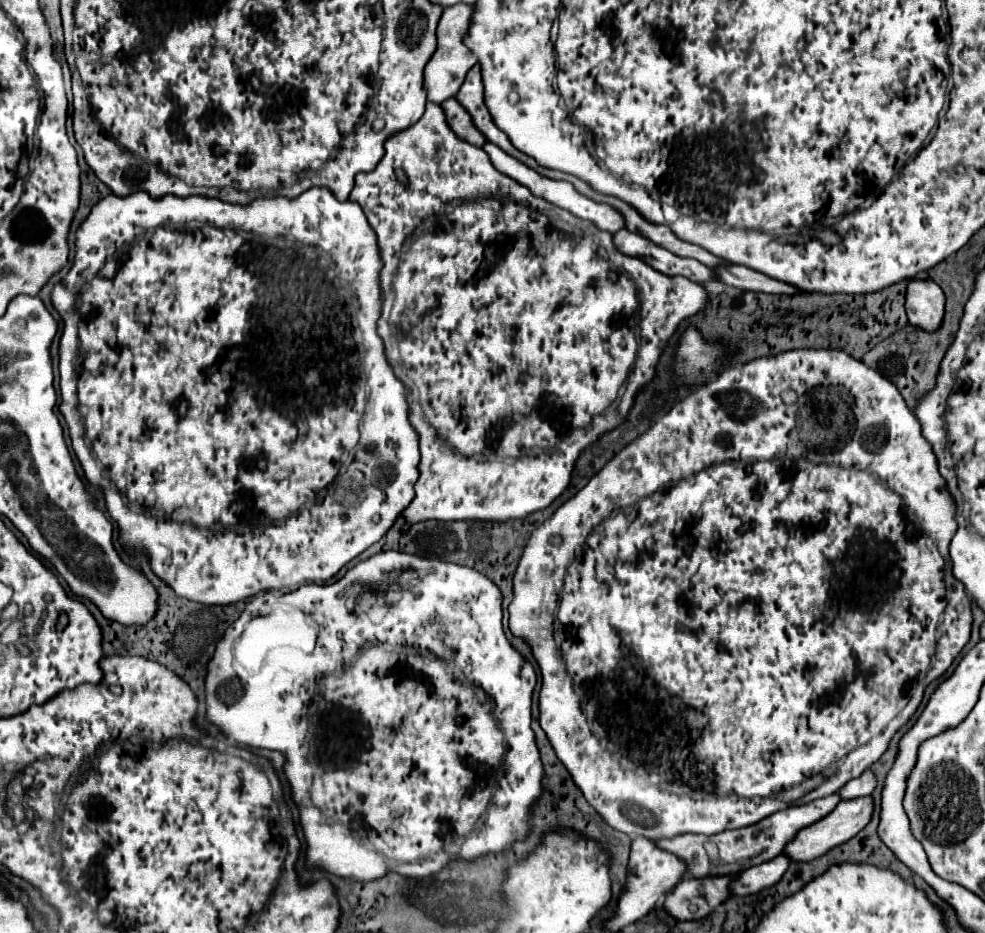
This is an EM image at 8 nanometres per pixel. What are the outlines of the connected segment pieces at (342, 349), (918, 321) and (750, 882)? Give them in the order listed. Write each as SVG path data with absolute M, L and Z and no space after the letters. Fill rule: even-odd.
M310 188L298 198L280 198L280 196L256 198L254 202L246 206L228 204L228 202L206 198L206 196L188 196L188 198L162 196L160 200L156 200L148 196L148 192L132 192L128 196L108 194L90 210L88 218L76 230L74 264L64 276L64 280L52 290L52 304L64 322L64 330L62 330L60 346L58 346L59 385L60 394L62 394L59 410L64 416L64 422L68 424L72 448L80 460L84 476L88 478L92 486L98 486L102 490L106 510L112 516L112 520L118 524L120 546L128 554L144 552L148 556L150 570L162 582L166 582L176 592L176 596L192 600L192 602L208 604L208 606L234 604L262 590L296 588L296 586L302 586L304 582L326 582L352 558L356 558L366 548L376 544L388 532L388 528L396 522L402 510L412 502L414 484L420 476L418 472L420 450L418 450L416 430L412 428L408 420L408 400L406 400L408 388L396 378L390 362L386 360L384 342L378 336L376 322L382 310L382 290L378 290L380 270L382 270L382 260L380 260L378 240L362 208L352 200L344 200L344 202L336 200L336 196L328 192L328 188ZM260 243L264 245L264 250L254 251L258 250ZM324 250L332 256L338 268L334 266L332 260L326 260ZM114 254L120 254L120 256L116 256L116 260L108 260ZM76 306L80 312L78 338L76 338L76 320L78 320ZM78 340L80 340L82 362L78 366L78 396L80 396L78 402L80 404L76 408ZM364 372L368 374L368 404L366 404ZM78 410L84 418L84 432L86 432L86 438L92 442L92 450L84 440ZM350 448L354 448L352 450L354 458L348 466L348 478L344 478L344 476L338 476L340 452L346 452ZM196 500L202 502L204 510L198 510L200 504Z
M910 280L906 286L908 320L928 332L936 330L944 316L944 292L932 280Z
M776 856L776 860L768 860L764 864L758 864L756 868L740 872L740 876L732 880L732 896L748 896L760 892L762 888L774 886L786 872L788 864L790 862L786 856Z

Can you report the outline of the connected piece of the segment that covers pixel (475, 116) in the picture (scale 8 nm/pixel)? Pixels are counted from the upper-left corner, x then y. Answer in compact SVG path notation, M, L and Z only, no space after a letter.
M478 64L468 72L468 76L466 76L462 88L460 88L460 92L458 92L454 98L460 102L460 106L462 106L466 112L470 112L472 122L476 124L476 128L484 134L484 138L486 138L488 142L500 146L504 152L508 152L508 154L514 156L516 160L524 162L524 164L530 166L532 170L536 170L536 172L542 170L542 166L540 166L534 158L530 158L530 156L518 152L518 150L510 144L508 136L492 124L492 118L490 118L490 114L488 114L488 108L484 106L484 88L482 88L480 66L478 66Z

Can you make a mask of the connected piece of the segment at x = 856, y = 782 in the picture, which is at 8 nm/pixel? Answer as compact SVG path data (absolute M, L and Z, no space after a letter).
M866 770L862 776L850 780L848 784L844 784L836 794L842 800L854 800L854 798L860 798L860 796L870 796L874 786L876 786L876 778L870 770Z

